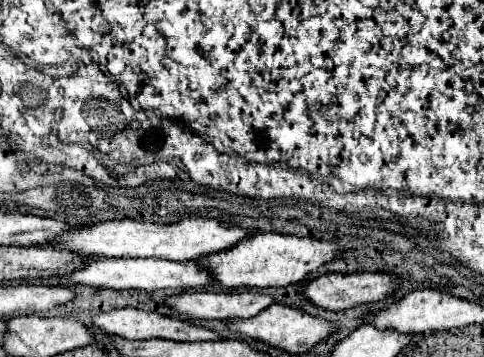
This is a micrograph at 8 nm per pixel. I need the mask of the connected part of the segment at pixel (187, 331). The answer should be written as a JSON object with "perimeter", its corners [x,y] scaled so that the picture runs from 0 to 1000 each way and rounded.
{"perimeter":[[[236,866],[227,877],[202,877],[194,888],[194,910],[231,933],[231,938],[244,938],[244,944],[256,944],[256,950],[314,950],[314,944],[326,944],[326,950],[355,950],[355,955],[446,955],[455,950],[450,933],[442,933],[438,922],[421,922],[421,916],[405,916],[388,899],[376,899],[368,888],[347,888],[347,882],[331,882],[322,871],[293,871],[293,866]]]}

